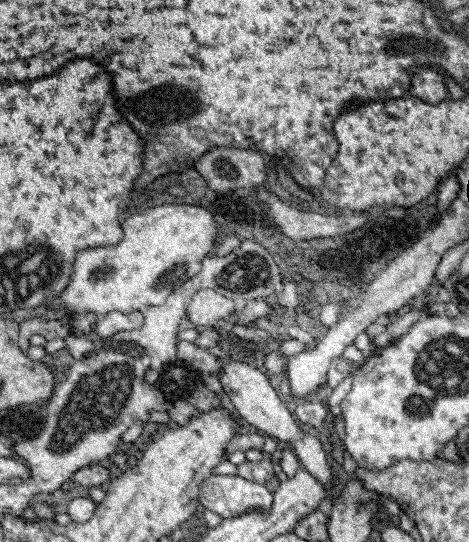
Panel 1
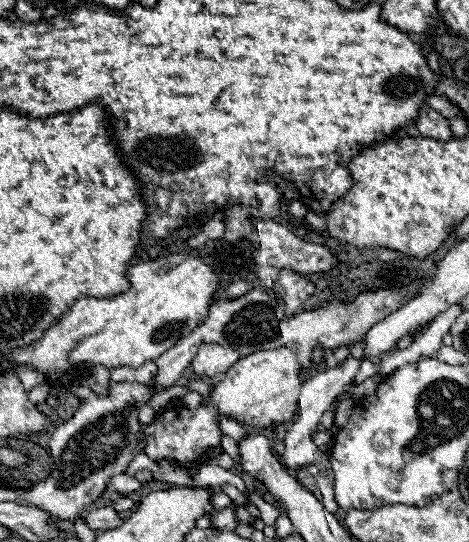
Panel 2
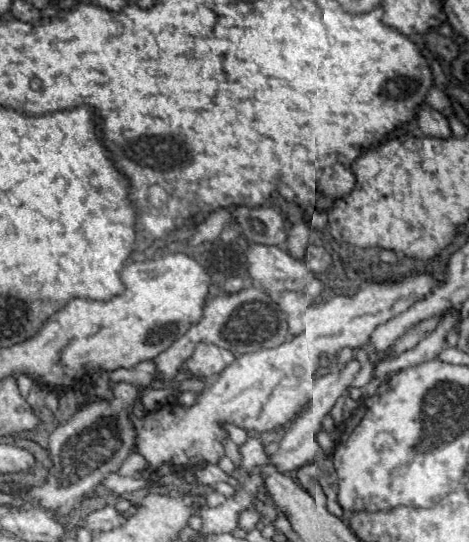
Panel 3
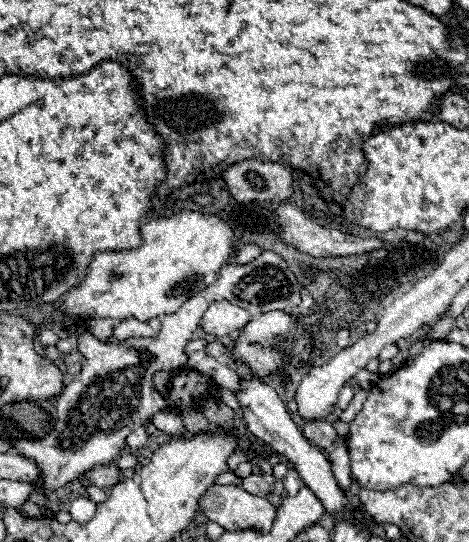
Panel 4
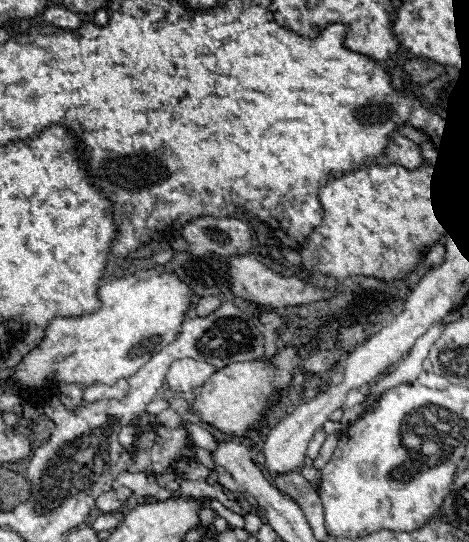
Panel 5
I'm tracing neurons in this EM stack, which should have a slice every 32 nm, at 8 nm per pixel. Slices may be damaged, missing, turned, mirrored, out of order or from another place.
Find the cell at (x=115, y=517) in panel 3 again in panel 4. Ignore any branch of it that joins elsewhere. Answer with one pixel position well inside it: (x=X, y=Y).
(x=104, y=477)

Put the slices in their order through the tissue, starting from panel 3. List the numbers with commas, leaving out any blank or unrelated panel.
3, 2, 5, 4, 1

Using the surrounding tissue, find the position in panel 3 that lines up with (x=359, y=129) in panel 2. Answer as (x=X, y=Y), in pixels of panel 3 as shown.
(x=363, y=129)

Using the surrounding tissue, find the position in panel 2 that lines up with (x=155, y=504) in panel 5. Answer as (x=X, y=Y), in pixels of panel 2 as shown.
(x=174, y=486)

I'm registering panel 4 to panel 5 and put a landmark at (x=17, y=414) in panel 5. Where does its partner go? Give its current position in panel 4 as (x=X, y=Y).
(x=50, y=348)

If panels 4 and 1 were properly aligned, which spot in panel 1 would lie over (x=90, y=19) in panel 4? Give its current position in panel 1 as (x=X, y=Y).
(x=53, y=20)

